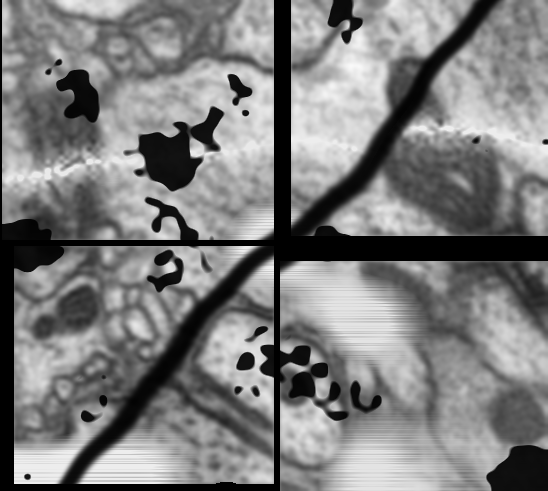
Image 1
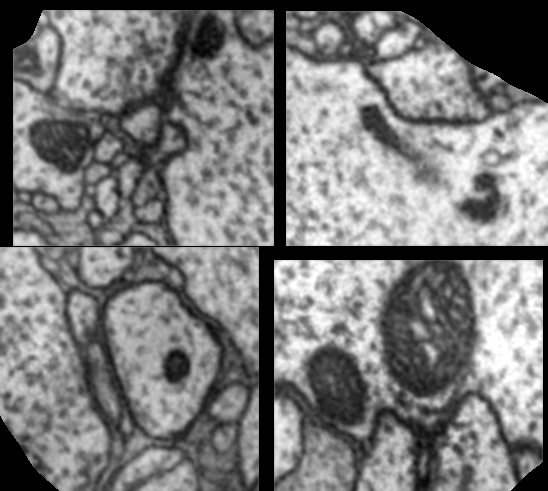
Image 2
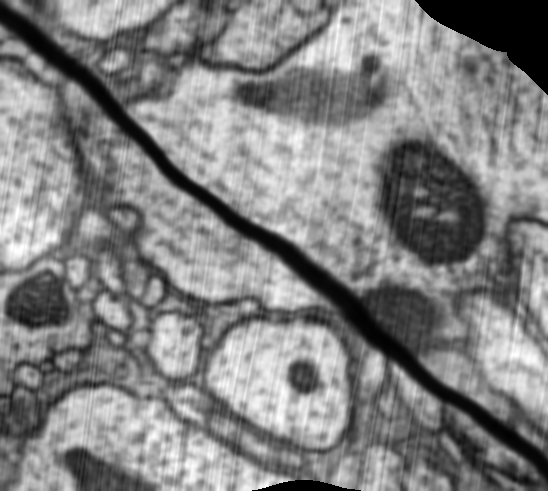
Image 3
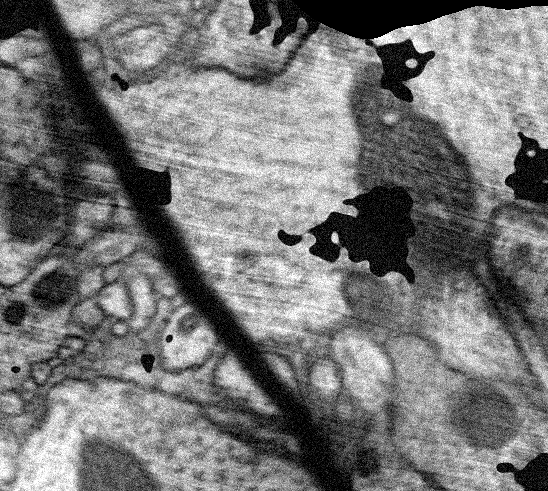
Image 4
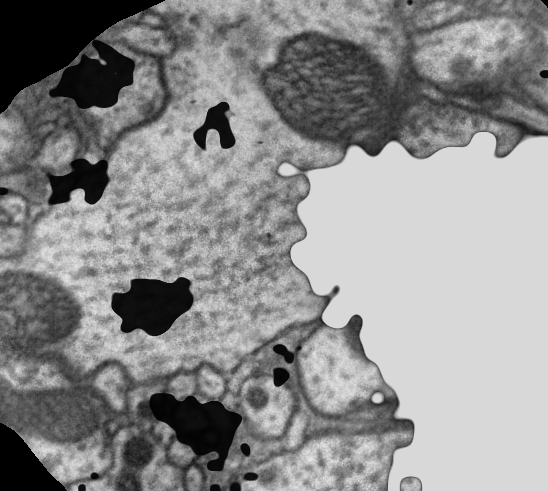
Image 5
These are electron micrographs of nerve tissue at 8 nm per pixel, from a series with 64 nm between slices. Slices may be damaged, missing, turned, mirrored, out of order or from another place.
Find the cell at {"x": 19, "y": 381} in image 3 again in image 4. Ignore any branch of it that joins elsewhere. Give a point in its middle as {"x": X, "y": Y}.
{"x": 41, "y": 372}

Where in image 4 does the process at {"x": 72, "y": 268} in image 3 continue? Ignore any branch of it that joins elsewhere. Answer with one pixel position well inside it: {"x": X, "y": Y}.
{"x": 89, "y": 281}

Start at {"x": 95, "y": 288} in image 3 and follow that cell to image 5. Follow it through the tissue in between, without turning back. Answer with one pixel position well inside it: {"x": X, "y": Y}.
{"x": 184, "y": 452}

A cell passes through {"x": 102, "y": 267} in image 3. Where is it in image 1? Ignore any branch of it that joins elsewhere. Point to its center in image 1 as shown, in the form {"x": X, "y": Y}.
{"x": 152, "y": 303}

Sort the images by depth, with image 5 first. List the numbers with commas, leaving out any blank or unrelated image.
5, 4, 1, 2, 3

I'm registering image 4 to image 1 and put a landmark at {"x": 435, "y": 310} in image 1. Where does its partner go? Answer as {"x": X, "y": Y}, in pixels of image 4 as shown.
{"x": 406, "y": 316}

